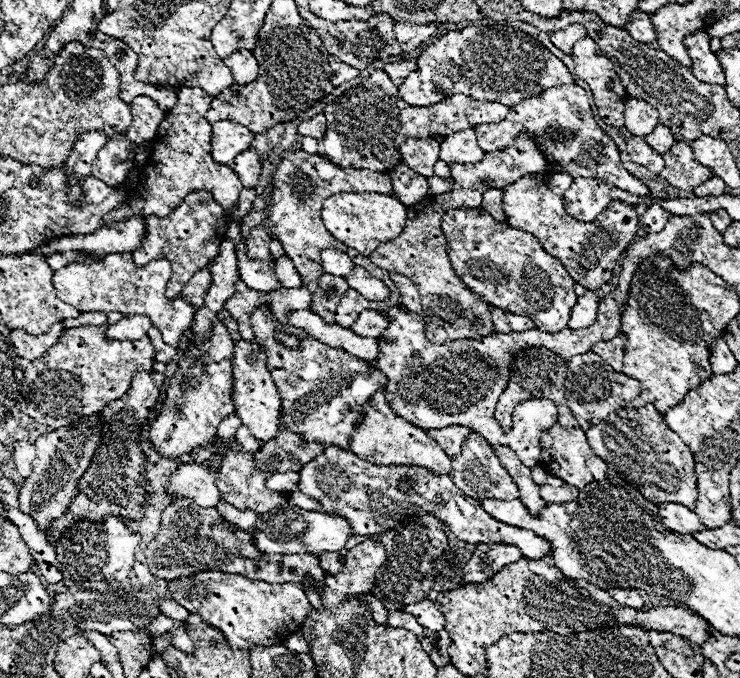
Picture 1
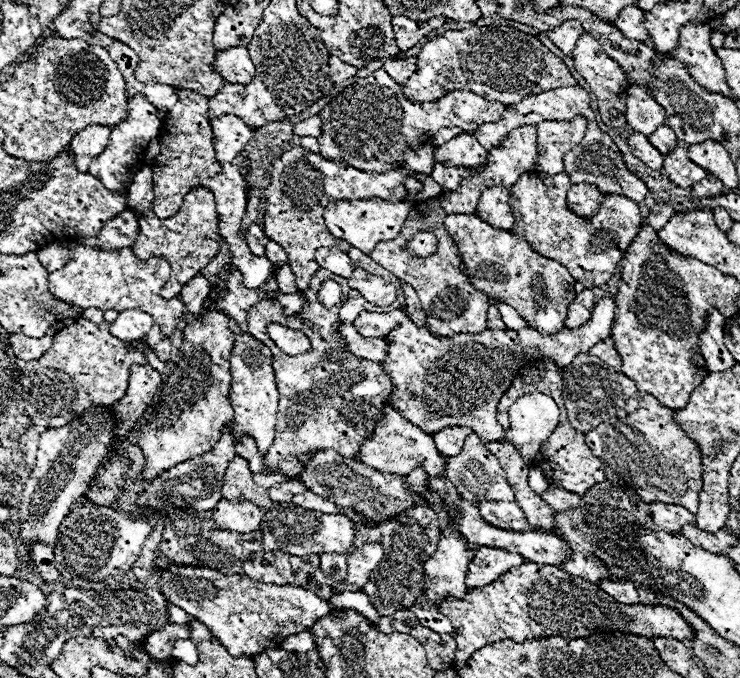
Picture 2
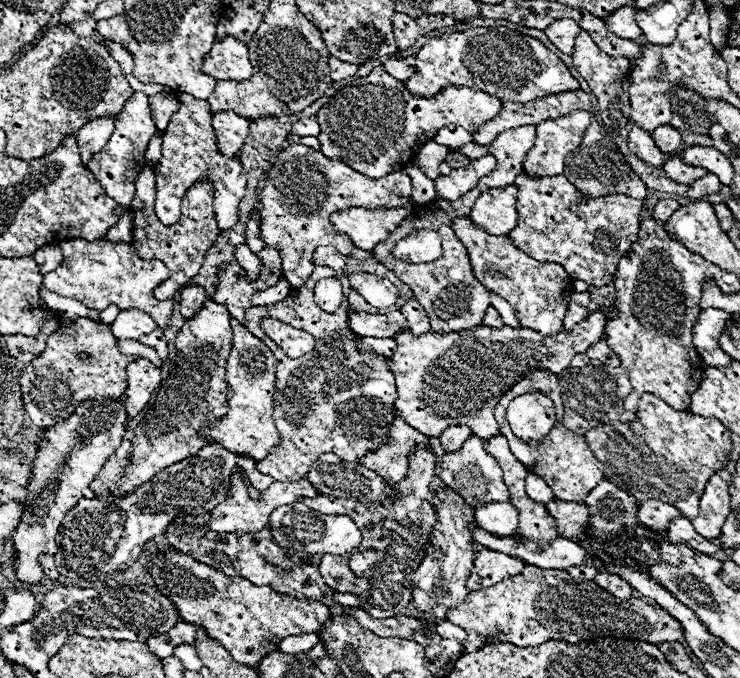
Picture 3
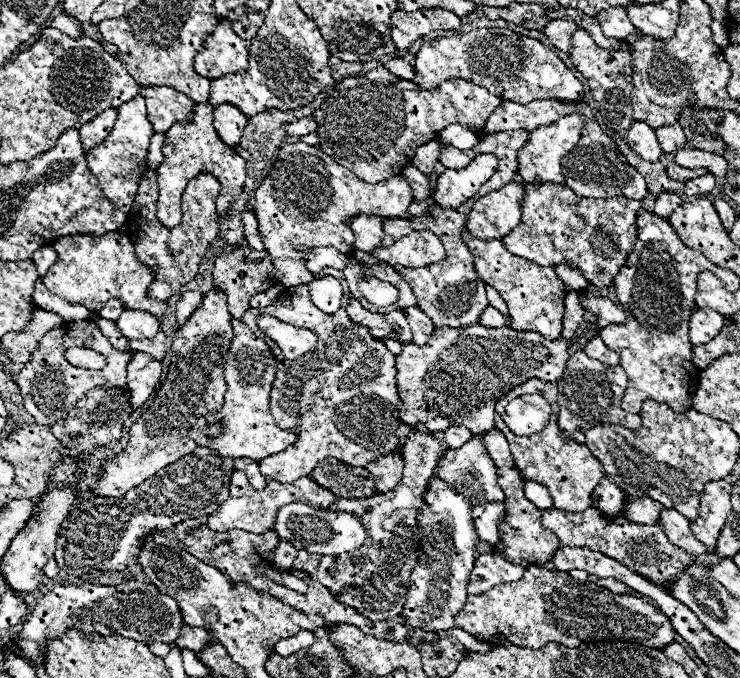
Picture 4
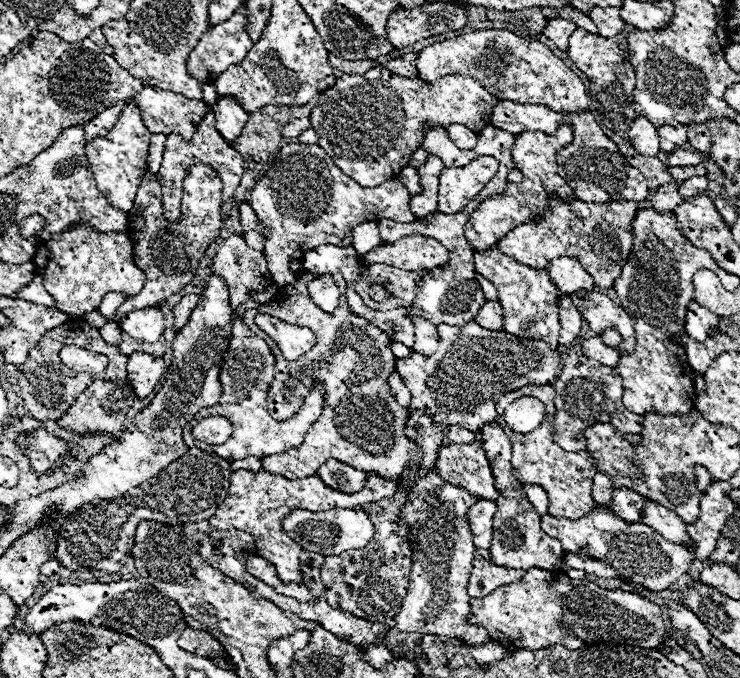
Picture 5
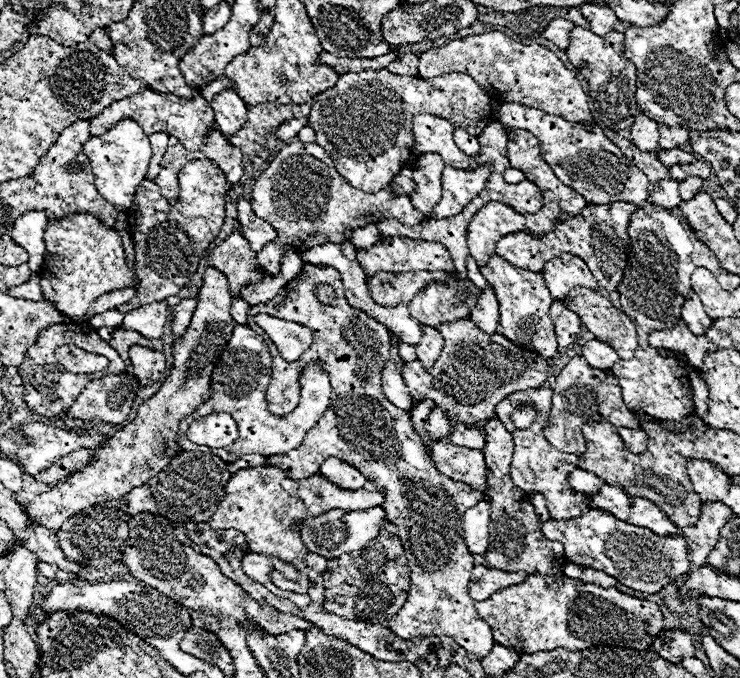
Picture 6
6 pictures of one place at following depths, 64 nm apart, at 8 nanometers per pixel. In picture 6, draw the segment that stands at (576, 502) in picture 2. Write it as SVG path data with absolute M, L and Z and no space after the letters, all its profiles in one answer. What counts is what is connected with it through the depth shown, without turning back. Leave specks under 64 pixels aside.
M590 510L576 520L546 520L542 522L542 534L548 540L564 544L568 562L592 564L596 570L606 572L620 584L638 592L656 594L664 586L676 582L682 574L688 574L690 568L684 536L658 536L648 528L622 522L608 512Z

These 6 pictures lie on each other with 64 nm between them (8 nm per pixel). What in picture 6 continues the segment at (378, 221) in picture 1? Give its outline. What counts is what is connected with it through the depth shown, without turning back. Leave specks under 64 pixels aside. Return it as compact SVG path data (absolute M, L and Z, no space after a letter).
M366 224L366 226L362 226L362 228L358 228L358 230L352 232L350 242L358 250L366 250L366 248L372 248L378 242L378 236L380 236L380 232L378 232L376 224Z

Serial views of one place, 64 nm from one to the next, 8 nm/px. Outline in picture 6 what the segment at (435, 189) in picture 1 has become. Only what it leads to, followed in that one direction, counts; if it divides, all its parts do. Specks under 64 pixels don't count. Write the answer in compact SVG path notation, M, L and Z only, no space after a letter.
M402 168L402 172L398 172L398 176L394 176L394 180L392 180L392 186L394 186L394 190L396 192L400 192L400 194L412 194L414 192L414 180L412 180L412 168Z

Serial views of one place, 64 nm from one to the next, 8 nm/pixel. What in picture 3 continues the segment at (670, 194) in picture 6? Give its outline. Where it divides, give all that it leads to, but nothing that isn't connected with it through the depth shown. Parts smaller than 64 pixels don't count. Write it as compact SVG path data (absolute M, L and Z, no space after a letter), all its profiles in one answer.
M672 198L658 200L658 204L652 210L652 218L658 220L658 222L666 222L678 208L680 208L680 204L676 200L672 200Z

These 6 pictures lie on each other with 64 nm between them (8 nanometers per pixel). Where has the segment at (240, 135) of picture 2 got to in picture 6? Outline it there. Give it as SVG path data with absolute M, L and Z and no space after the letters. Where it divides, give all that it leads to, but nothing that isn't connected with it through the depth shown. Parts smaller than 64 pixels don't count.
M230 88L222 90L212 102L210 106L214 108L214 120L218 130L224 136L232 136L234 132L238 132L238 128L242 128L242 124L246 122L246 114L248 108L244 104L244 100Z

